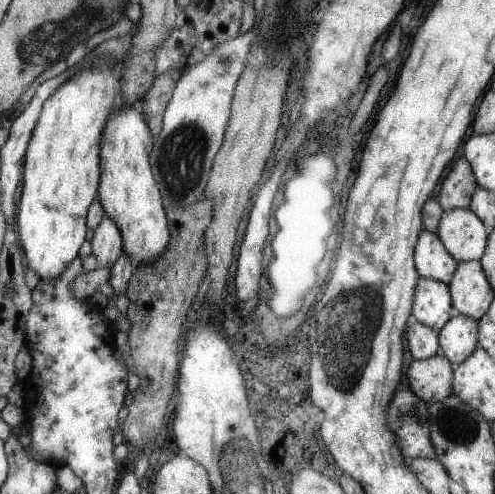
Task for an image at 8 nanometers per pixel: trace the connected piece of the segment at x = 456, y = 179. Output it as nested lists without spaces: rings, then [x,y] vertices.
[[[460,157],[440,187],[442,209],[468,208],[477,191],[477,176],[466,157]]]

